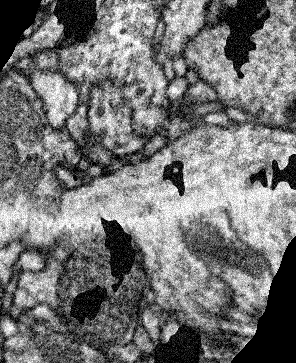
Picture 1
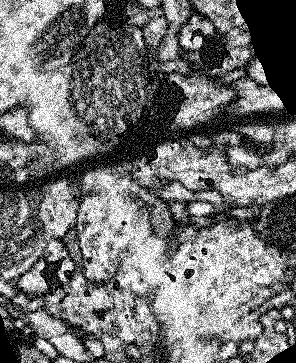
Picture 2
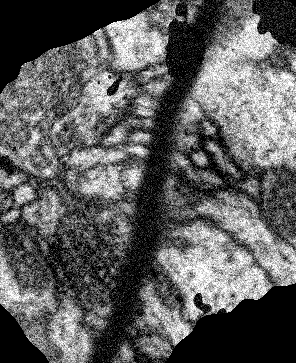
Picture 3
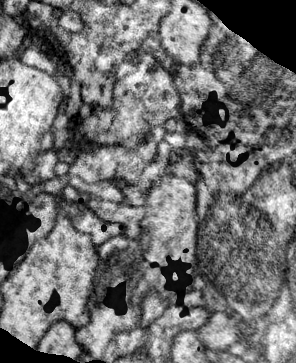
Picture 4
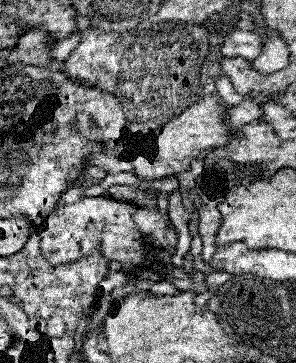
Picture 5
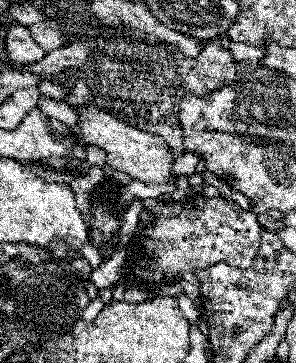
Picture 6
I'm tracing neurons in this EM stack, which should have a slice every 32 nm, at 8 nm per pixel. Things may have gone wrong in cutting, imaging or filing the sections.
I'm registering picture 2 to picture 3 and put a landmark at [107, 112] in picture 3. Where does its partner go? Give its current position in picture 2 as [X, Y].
[71, 188]

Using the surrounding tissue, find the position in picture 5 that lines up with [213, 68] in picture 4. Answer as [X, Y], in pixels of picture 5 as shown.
[16, 195]

